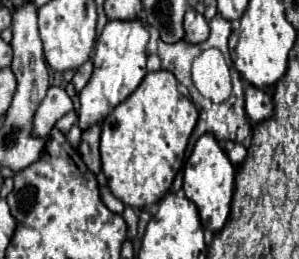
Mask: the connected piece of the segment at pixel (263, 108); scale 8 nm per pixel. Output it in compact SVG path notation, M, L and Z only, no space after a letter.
M248 84L244 94L246 94L246 112L254 124L262 122L262 118L270 118L274 104L272 104L272 98L264 90Z

